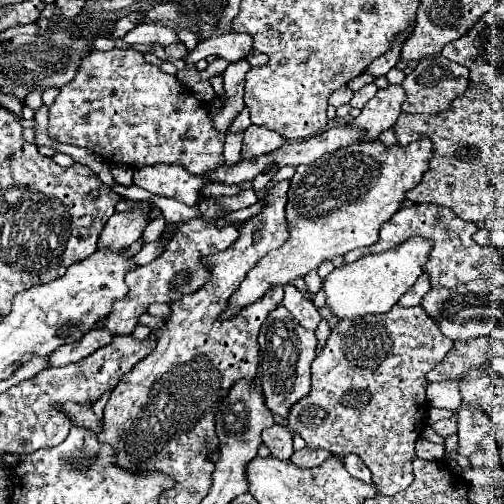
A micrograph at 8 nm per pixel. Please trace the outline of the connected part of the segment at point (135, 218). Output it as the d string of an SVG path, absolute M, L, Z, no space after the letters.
M125 211L125 213L115 213L103 227L99 235L97 249L109 247L111 251L121 251L135 243L143 229L147 227L147 215L149 211Z

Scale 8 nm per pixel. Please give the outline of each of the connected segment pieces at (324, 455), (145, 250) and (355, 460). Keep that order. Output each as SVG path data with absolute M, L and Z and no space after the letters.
M307 447L301 449L301 451L295 451L291 455L291 461L299 467L305 467L305 469L311 469L311 467L317 467L321 465L325 459L329 459L331 453L329 451L323 451L323 449L317 449L317 451L309 451Z
M160 240L150 242L142 247L142 250L138 252L135 256L133 256L134 263L138 265L146 265L149 264L151 261L156 259L163 251L165 251L167 243L163 243Z
M345 455L343 457L343 465L345 465L345 469L355 477L355 479L359 479L359 481L365 481L365 483L373 483L373 479L371 479L371 471L365 467L365 463L361 463L361 459L357 457L357 455Z

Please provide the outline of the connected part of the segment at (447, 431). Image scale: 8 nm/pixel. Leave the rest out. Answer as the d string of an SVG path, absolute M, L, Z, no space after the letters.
M453 415L451 419L437 421L437 423L433 425L433 429L435 429L441 437L449 437L449 435L453 435L453 433L457 431L457 421L455 421L455 415Z

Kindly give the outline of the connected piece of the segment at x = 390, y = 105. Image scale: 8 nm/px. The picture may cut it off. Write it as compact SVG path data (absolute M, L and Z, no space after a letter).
M389 85L385 89L379 89L377 95L363 107L361 115L353 119L353 125L361 127L367 133L365 141L373 141L379 137L381 131L395 125L403 101L405 101L403 85Z

